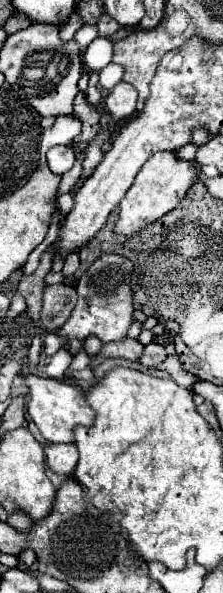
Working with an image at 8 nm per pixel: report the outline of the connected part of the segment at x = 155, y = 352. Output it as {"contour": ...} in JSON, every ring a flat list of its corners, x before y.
{"contour":[[151,342,145,346,139,362,145,367,156,367,166,359,166,351,163,345]]}

